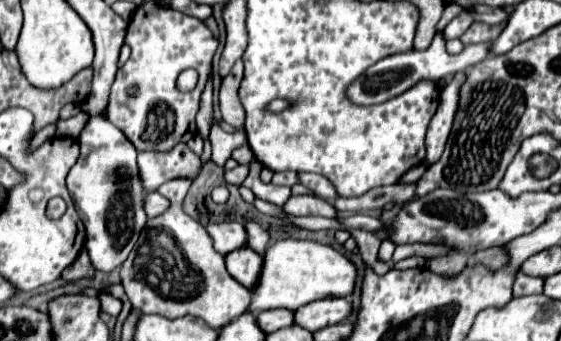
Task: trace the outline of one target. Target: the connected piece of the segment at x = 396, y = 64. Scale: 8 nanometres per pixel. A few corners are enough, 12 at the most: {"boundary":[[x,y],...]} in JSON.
{"boundary":[[437,32],[427,52],[393,54],[347,90],[355,104],[381,104],[423,78],[467,70],[493,42],[451,56]]}

